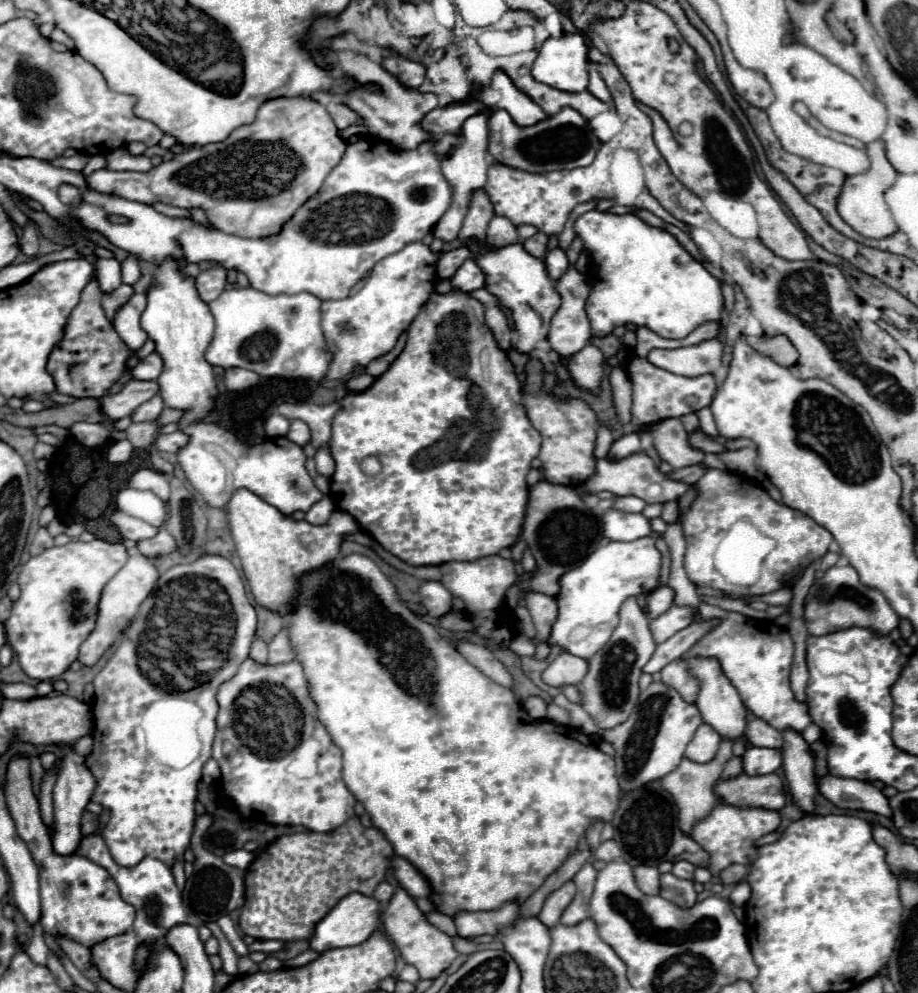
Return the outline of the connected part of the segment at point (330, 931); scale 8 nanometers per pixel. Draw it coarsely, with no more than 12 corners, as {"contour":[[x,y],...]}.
{"contour":[[349,894],[317,924],[309,948],[325,952],[365,942],[379,902]]}

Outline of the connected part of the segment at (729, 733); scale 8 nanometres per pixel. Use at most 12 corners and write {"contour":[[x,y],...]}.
{"contour":[[707,658],[689,662],[701,682],[703,722],[731,742],[745,738],[737,690]]}

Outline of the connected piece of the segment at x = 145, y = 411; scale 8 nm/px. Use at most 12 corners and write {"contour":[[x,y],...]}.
{"contour":[[159,396],[133,410],[133,422],[155,420],[163,410]]}

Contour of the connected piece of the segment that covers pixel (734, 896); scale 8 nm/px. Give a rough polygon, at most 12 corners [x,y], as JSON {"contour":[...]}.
{"contour":[[739,882],[729,900],[743,906],[751,896],[749,884]]}

